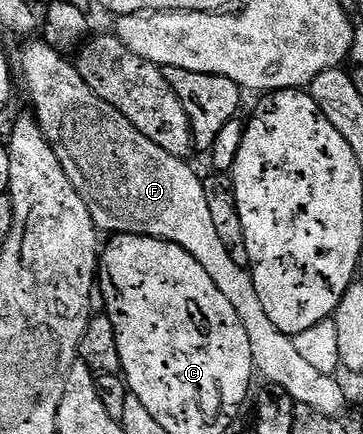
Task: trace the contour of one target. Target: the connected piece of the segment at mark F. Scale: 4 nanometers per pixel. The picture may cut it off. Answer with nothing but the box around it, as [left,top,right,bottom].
[17,40,347,416]

